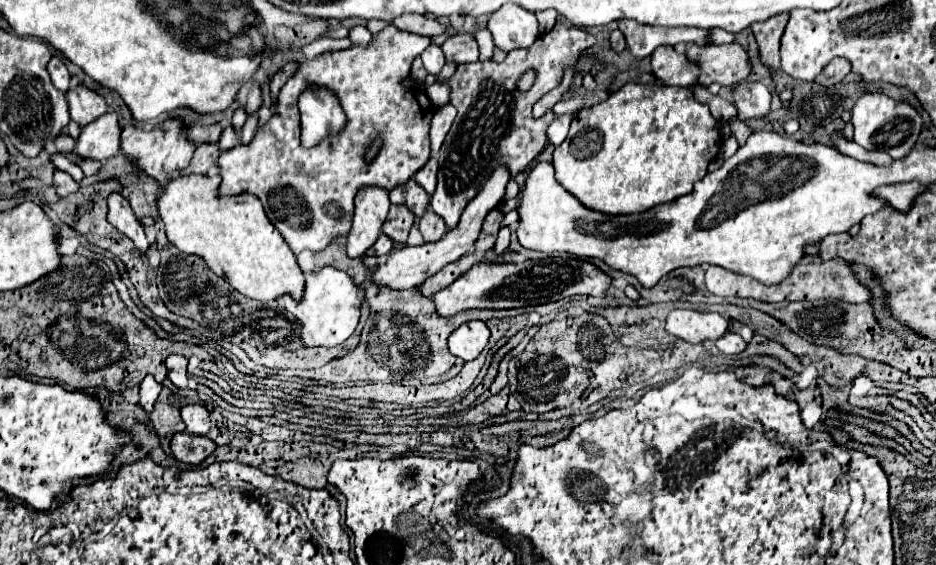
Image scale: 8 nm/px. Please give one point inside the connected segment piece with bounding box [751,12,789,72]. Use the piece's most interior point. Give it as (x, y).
(767, 34)

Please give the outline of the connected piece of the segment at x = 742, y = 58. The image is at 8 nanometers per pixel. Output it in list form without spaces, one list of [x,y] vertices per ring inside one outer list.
[[[697,44],[687,46],[687,58],[693,64],[699,64],[699,84],[709,86],[711,82],[719,82],[721,86],[735,86],[749,76],[749,60],[747,52],[737,44],[707,44],[707,48],[699,48]]]

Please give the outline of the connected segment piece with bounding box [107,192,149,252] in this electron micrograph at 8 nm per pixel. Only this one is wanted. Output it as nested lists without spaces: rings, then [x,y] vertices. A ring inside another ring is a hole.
[[[111,192],[109,198],[107,198],[107,204],[109,204],[107,220],[109,220],[119,232],[123,232],[125,236],[129,236],[141,252],[145,252],[145,250],[149,248],[149,242],[147,242],[147,238],[145,238],[145,228],[143,228],[143,224],[135,218],[135,212],[133,212],[129,200],[127,200],[121,192]]]

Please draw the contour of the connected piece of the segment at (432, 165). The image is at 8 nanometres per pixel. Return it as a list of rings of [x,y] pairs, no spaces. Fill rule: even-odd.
[[[431,156],[431,160],[427,160],[427,164],[413,178],[425,188],[425,192],[433,194],[435,184],[437,184],[437,158]]]

